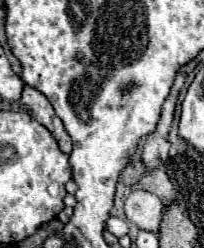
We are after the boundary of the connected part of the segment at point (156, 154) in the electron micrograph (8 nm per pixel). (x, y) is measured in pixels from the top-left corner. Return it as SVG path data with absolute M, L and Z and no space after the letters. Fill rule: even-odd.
M178 72L176 80L174 80L174 86L170 90L170 96L164 102L162 118L160 118L156 130L146 136L146 144L144 144L144 150L142 150L142 162L146 164L148 170L162 168L168 162L168 150L170 150L168 132L170 132L170 126L172 126L172 120L174 120L174 108L176 108L178 94L184 86L184 80L186 80L186 74Z

